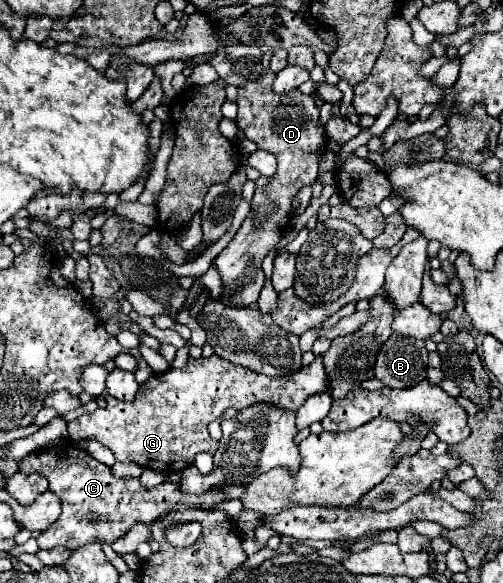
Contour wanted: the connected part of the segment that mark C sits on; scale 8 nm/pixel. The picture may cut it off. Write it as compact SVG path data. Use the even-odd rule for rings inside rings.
M71 439L59 441L51 447L37 449L25 455L19 461L19 473L31 475L39 473L47 477L49 491L53 491L63 505L61 517L51 525L51 529L43 531L37 537L39 549L77 549L87 543L115 543L127 531L137 525L151 525L163 515L171 511L185 511L185 509L217 509L219 503L227 501L225 491L219 487L211 487L201 495L189 495L179 489L179 483L165 479L157 487L145 487L139 479L133 477L115 477L111 467L93 459L85 449L75 445Z

